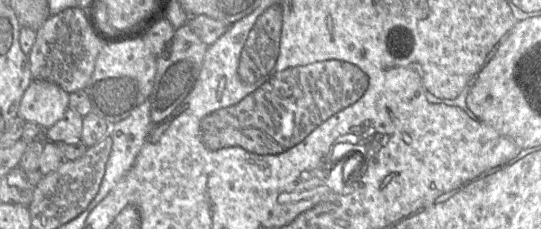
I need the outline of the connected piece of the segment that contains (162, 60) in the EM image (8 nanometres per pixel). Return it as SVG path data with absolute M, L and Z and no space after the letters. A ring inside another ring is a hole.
M184 24L175 31L163 55L156 56L156 75L153 89L148 97L153 125L161 123L170 116L194 89L207 49L208 45L193 32L188 24Z

